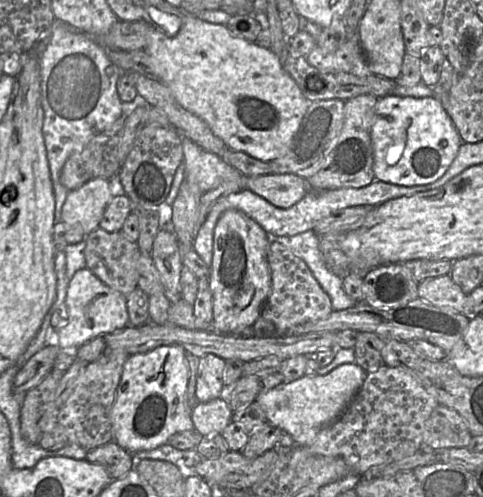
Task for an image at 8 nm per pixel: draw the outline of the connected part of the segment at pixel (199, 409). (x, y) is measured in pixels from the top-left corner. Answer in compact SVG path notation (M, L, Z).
M221 396L200 402L191 412L194 430L201 436L221 433L232 421L232 413L228 402Z

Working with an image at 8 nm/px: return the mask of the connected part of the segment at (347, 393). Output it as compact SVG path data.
M356 363L341 364L324 375L305 375L271 389L261 389L256 397L267 422L291 435L297 445L310 446L317 434L333 424L360 390L367 372Z

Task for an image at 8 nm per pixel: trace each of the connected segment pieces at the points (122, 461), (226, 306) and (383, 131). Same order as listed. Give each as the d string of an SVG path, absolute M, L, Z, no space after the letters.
M114 440L87 451L85 459L102 465L113 480L132 469L132 454Z
M228 209L219 217L213 232L213 256L209 284L212 293L211 331L254 337L252 325L260 317L261 307L271 291L268 265L272 238L244 212Z
M389 94L377 99L371 130L376 180L407 187L430 184L448 170L462 143L450 116L435 97Z

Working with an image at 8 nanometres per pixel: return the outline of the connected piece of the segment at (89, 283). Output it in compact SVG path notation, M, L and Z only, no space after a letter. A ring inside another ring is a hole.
M88 268L75 272L69 280L65 297L67 321L56 330L61 351L73 351L100 334L121 329L129 323L127 296L103 283Z

